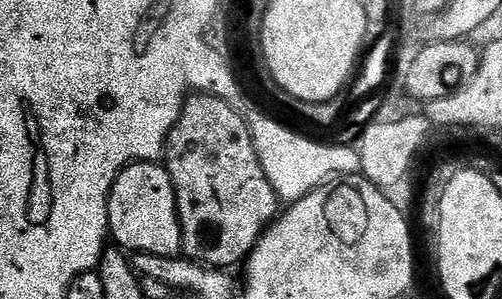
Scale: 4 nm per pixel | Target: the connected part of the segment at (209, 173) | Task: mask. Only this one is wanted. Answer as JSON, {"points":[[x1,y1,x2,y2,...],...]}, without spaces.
{"points":[[198,91,187,96,182,102,182,114,176,119,172,131,166,140,164,150,164,164,170,173,170,178,174,184,174,194,176,195,176,207,178,208,178,222,182,228,182,253,191,261,199,262,207,267,225,270,226,265,234,265,245,262,248,254,254,249,254,243,262,236,263,229,278,216,280,212,280,198,278,192,272,187,268,176,264,173,260,159,257,157,256,147,253,137,249,133,246,121,241,114,237,113,232,106,225,101,223,96,215,95,209,91]]}

